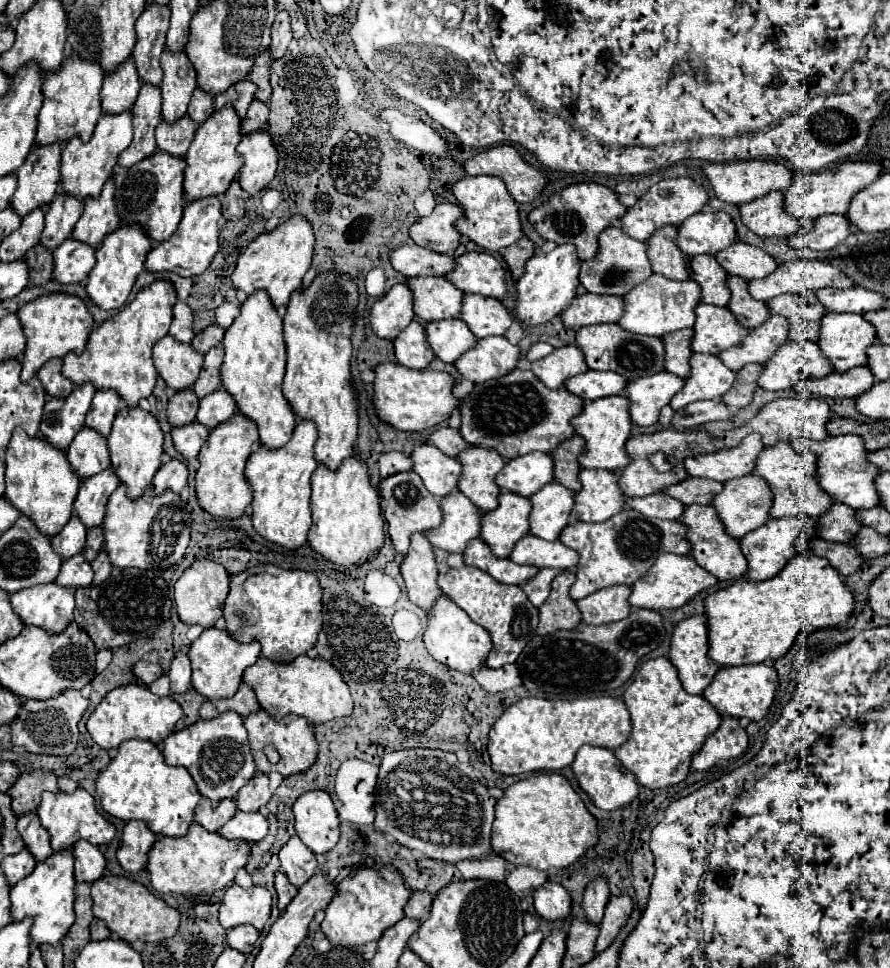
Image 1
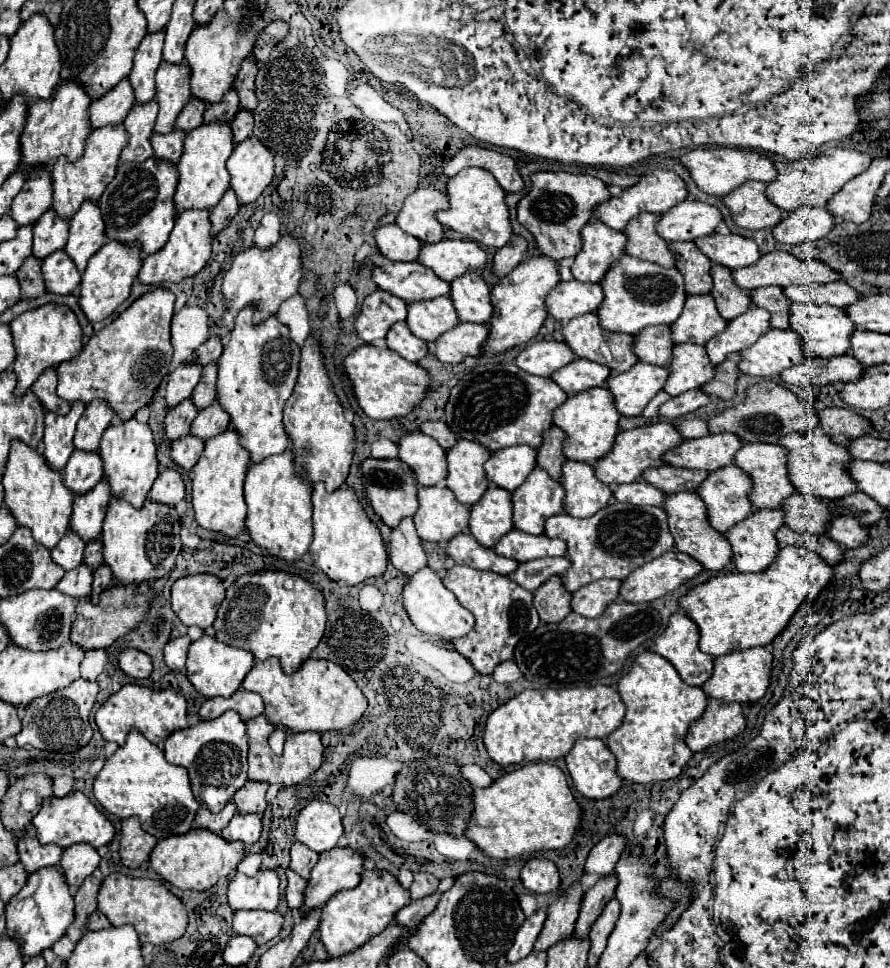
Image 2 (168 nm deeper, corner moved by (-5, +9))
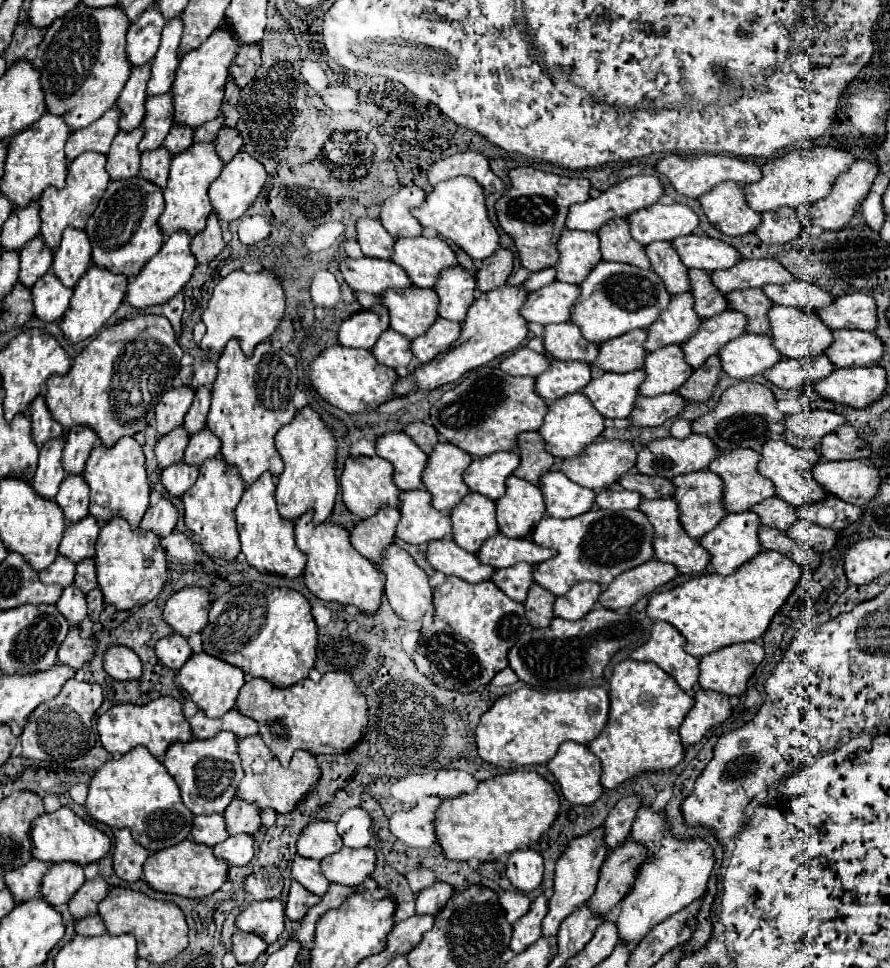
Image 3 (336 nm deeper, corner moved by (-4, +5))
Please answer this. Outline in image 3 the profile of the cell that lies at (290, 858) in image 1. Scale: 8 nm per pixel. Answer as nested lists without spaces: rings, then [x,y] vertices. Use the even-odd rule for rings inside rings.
[[[296,856],[292,862],[292,878],[296,882],[300,882],[306,890],[310,890],[312,894],[324,896],[330,882],[324,878],[322,870],[320,870],[320,862],[314,862],[310,858],[302,858]]]

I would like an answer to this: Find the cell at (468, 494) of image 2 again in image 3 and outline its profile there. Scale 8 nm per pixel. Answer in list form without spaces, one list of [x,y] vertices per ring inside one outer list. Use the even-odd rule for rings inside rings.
[[[438,442],[438,446],[434,446],[422,472],[422,482],[432,496],[430,504],[436,510],[450,512],[450,508],[470,492],[462,482],[462,472],[470,460],[468,454],[462,454],[462,450],[450,446],[450,442]]]

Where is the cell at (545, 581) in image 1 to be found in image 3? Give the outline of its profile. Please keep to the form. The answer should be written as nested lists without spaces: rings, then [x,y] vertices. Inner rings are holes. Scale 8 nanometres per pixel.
[[[514,564],[514,566],[508,566],[508,568],[502,568],[502,570],[494,570],[492,574],[492,582],[512,600],[516,602],[524,602],[526,594],[528,594],[528,588],[534,584],[532,580],[532,570],[534,566],[532,564]]]

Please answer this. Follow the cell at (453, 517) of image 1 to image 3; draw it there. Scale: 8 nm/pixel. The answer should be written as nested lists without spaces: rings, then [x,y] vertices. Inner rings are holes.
[[[426,490],[402,492],[396,538],[408,544],[426,544],[442,538],[450,540],[450,516],[430,506],[430,494],[426,494]]]

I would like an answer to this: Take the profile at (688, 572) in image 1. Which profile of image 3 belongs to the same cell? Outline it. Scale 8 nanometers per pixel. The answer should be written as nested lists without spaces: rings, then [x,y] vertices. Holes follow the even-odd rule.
[[[652,558],[650,562],[636,566],[634,570],[626,570],[626,574],[620,574],[606,586],[606,590],[600,594],[598,604],[608,610],[618,608],[630,608],[636,604],[642,596],[650,594],[658,586],[670,582],[676,576],[676,568],[664,562],[658,562]]]

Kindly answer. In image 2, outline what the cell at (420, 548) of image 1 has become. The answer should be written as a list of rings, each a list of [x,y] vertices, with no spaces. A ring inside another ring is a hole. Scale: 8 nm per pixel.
[[[405,518],[401,526],[393,528],[387,552],[393,566],[399,572],[403,572],[407,578],[411,578],[417,570],[427,566],[427,552],[415,530],[413,518]]]

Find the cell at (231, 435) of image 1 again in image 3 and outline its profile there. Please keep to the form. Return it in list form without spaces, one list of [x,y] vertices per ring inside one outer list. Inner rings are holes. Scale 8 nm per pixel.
[[[214,458],[214,462],[206,462],[200,466],[200,474],[196,484],[184,494],[184,524],[198,538],[200,550],[210,556],[214,562],[232,562],[240,554],[240,540],[236,530],[234,510],[242,498],[246,486],[238,482],[238,478],[230,478],[226,474],[226,466],[222,466],[222,458]]]

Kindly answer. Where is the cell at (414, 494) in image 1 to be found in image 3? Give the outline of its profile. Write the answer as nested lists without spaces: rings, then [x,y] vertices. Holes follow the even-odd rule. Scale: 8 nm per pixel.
[[[350,456],[344,462],[344,470],[340,476],[340,486],[342,486],[342,502],[344,506],[356,514],[358,518],[366,518],[368,514],[374,514],[378,506],[390,502],[390,506],[398,506],[398,488],[394,486],[392,480],[392,466],[384,458],[378,456]]]

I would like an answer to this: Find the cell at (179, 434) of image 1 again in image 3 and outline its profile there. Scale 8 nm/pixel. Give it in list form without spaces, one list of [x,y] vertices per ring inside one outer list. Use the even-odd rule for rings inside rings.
[[[178,462],[178,466],[170,466],[162,472],[160,482],[170,496],[182,498],[184,492],[196,482],[196,478],[198,478],[198,470],[194,470],[194,466],[186,466],[184,462]]]

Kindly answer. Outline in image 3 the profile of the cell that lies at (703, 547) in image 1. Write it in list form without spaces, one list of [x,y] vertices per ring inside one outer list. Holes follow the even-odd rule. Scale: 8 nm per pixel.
[[[662,498],[662,500],[642,500],[638,506],[640,512],[644,512],[650,520],[650,524],[654,526],[654,556],[662,562],[668,562],[672,566],[676,566],[676,570],[680,574],[700,574],[704,572],[704,568],[708,566],[708,554],[706,550],[702,550],[700,542],[690,538],[684,530],[682,524],[678,522],[678,506],[672,498]]]

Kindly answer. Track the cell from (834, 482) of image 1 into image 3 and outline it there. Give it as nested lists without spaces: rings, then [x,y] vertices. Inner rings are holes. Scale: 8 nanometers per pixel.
[[[774,438],[774,440],[766,440],[762,450],[760,450],[760,462],[758,462],[758,472],[768,478],[774,484],[776,496],[780,500],[784,500],[790,506],[802,506],[806,502],[818,502],[826,496],[826,492],[810,480],[810,470],[814,468],[814,464],[818,464],[820,454],[802,450],[802,448],[794,448],[788,442],[782,442],[782,438]]]

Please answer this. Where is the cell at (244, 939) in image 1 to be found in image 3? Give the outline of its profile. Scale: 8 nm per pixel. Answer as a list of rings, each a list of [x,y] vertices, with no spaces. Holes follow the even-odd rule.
[[[270,898],[262,902],[252,902],[236,918],[236,926],[244,932],[258,934],[268,944],[284,932],[284,904],[280,898]]]

